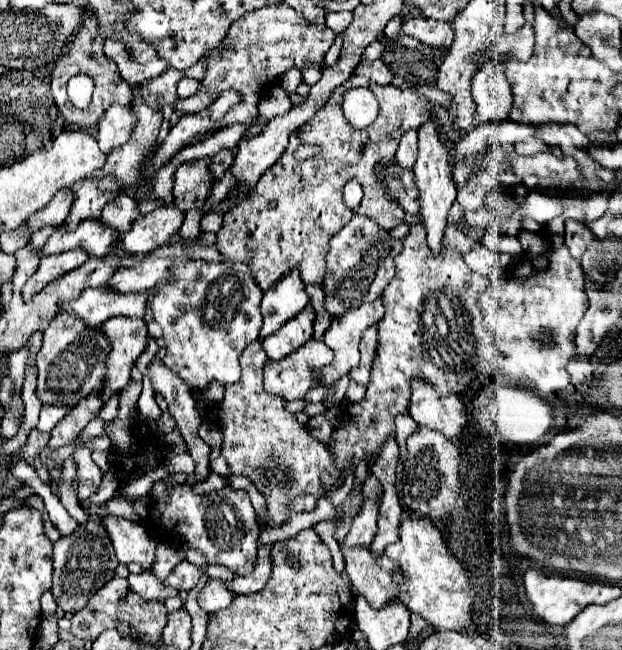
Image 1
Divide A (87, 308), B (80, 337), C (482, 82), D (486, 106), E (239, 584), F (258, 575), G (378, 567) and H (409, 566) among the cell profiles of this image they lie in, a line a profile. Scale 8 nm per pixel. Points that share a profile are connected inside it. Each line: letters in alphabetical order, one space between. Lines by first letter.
A
B
C D
E F
G
H

